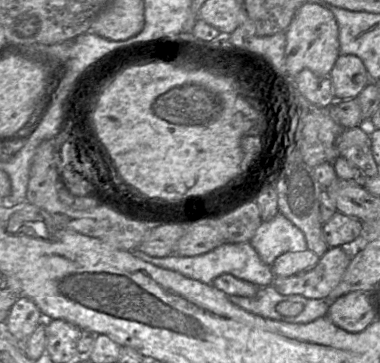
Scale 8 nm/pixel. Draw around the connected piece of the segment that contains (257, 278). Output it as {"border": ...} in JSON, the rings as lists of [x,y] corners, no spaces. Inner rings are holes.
{"border":[[[224,242],[211,251],[195,256],[182,256],[173,253],[165,257],[153,257],[139,249],[134,249],[130,252],[146,262],[177,271],[187,277],[206,284],[212,284],[213,280],[223,273],[232,274],[237,278],[251,282],[259,287],[272,284],[275,277],[271,266],[262,261],[250,242]]]}

